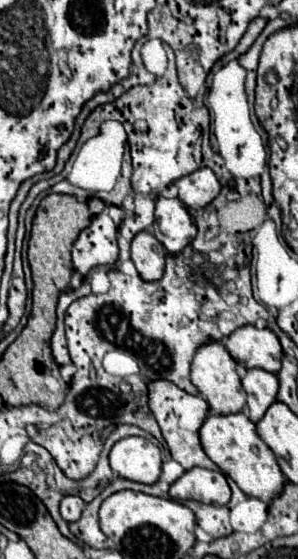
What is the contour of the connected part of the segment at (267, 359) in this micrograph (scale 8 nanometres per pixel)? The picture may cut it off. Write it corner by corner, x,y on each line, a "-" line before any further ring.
242,326
226,338
224,346
236,364
244,368
262,368
278,374
282,366
282,346
268,328
258,330
256,326

